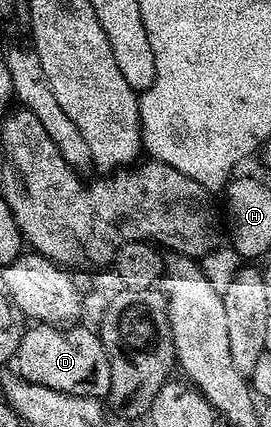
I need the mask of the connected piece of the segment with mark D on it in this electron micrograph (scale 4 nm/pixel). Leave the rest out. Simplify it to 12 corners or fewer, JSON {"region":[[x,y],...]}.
{"region":[[35,323],[17,375],[106,398],[112,370],[93,327]]}

